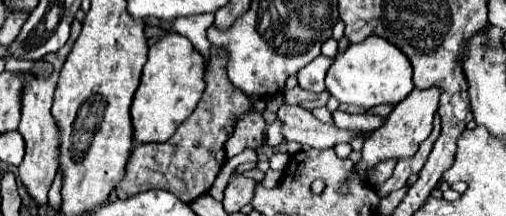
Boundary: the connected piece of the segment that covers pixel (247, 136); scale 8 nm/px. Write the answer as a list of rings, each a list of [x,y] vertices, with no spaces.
[[[259,112],[243,114],[235,122],[233,134],[229,136],[229,140],[225,144],[227,158],[233,158],[235,154],[239,154],[247,146],[251,146],[251,148],[261,146],[263,144],[263,130],[265,130],[265,120]]]

